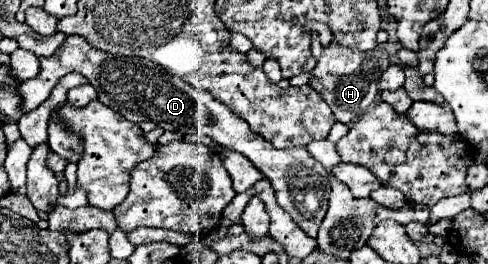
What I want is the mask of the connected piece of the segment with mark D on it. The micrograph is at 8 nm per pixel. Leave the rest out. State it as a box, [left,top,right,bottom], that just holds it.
[17,36,329,238]

